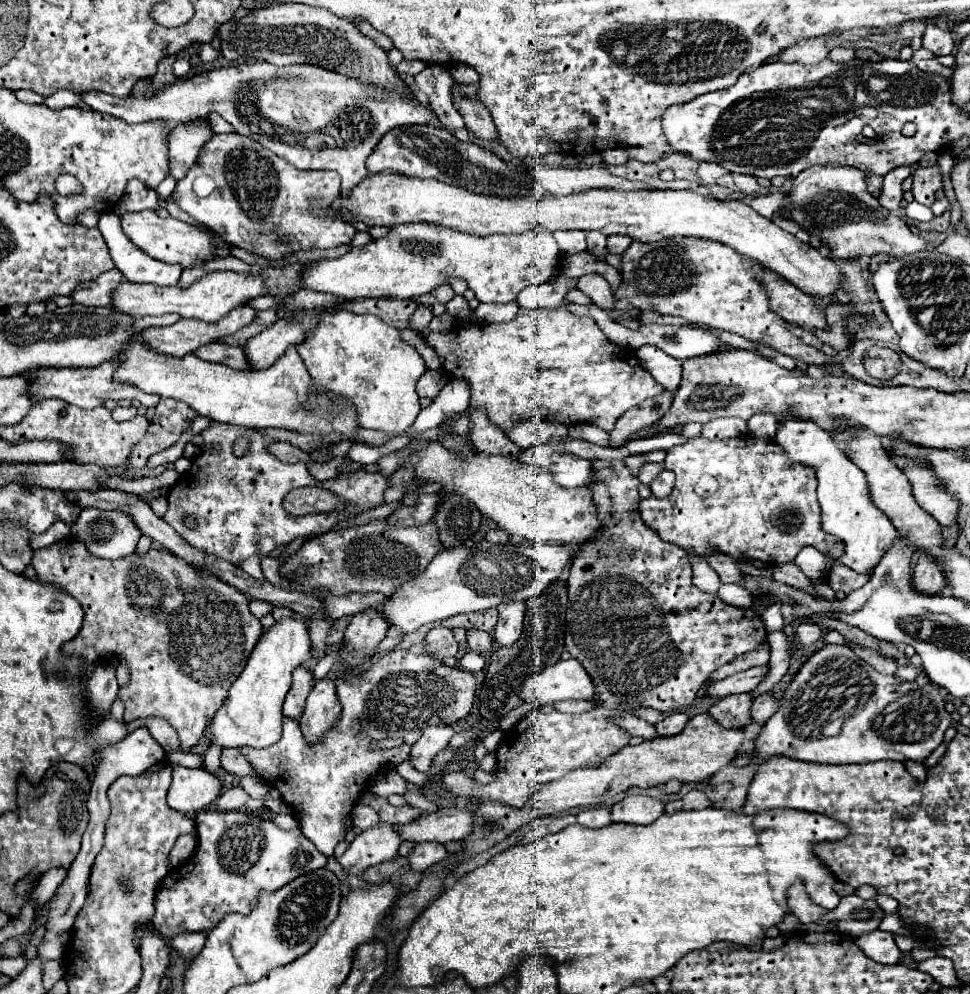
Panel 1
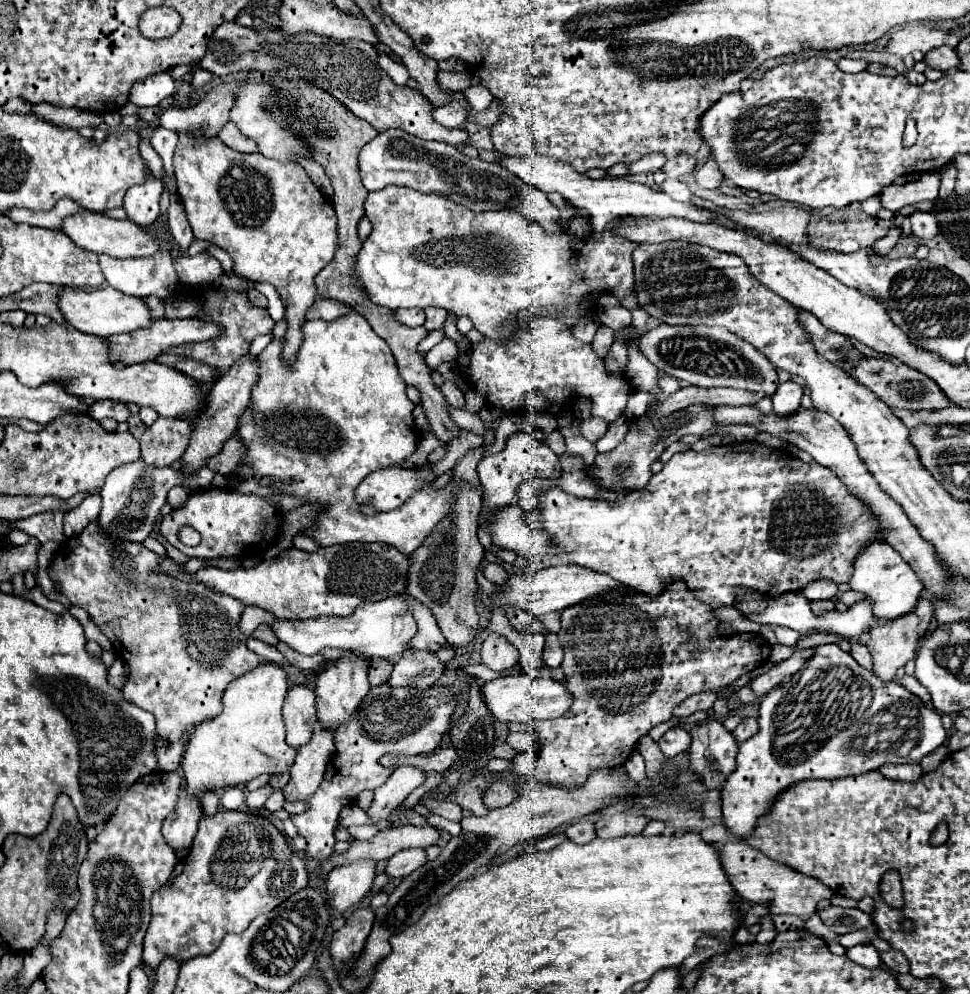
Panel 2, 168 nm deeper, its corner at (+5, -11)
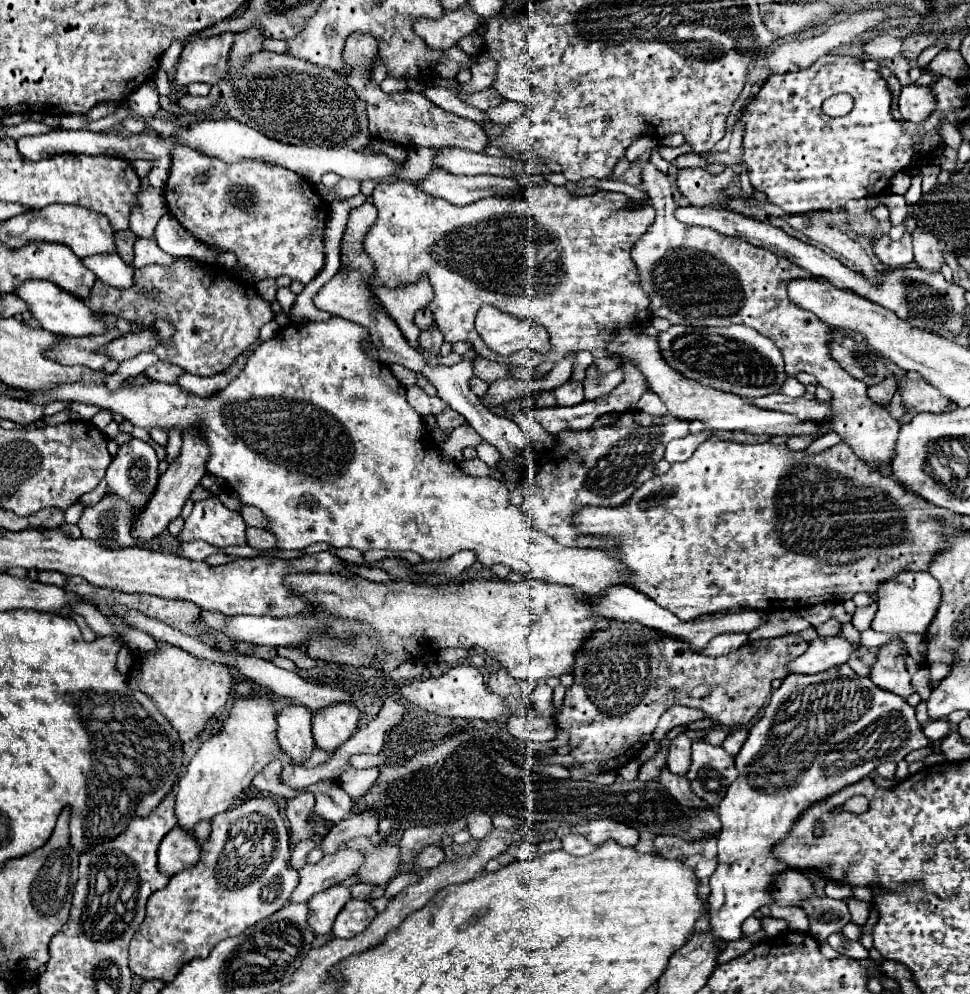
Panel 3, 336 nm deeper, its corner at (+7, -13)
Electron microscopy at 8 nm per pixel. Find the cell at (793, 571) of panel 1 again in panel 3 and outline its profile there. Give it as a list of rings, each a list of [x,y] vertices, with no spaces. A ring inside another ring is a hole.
[[[828,620],[826,624],[818,626],[816,630],[818,630],[818,634],[820,634],[820,636],[838,636],[838,634],[840,634],[840,630],[842,630],[842,624],[840,624],[838,620]]]

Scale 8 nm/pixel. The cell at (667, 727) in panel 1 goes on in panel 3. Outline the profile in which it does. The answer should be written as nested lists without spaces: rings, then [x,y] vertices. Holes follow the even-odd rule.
[[[680,734],[672,740],[670,744],[670,754],[668,754],[668,770],[672,774],[686,774],[690,768],[690,754],[692,754],[692,740],[686,734]]]

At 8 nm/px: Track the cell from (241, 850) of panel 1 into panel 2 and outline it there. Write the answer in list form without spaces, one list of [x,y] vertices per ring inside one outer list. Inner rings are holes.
[[[234,810],[204,816],[198,824],[188,856],[176,864],[166,886],[152,896],[152,922],[144,936],[142,960],[150,968],[156,968],[164,956],[174,956],[178,962],[186,962],[198,954],[210,954],[226,934],[242,934],[256,916],[268,914],[304,886],[308,886],[306,860],[286,844],[286,838],[276,832],[276,826],[264,816]]]

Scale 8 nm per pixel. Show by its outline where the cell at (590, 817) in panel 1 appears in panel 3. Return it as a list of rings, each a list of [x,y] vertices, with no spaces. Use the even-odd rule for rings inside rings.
[[[568,834],[568,836],[562,838],[562,846],[564,846],[566,852],[570,852],[574,856],[586,856],[586,854],[590,854],[590,852],[596,850],[596,848],[592,848],[588,844],[588,840],[584,840],[584,836],[572,836],[572,834]]]

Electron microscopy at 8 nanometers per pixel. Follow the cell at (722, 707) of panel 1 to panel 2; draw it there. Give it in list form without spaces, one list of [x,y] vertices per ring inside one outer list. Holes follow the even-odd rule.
[[[716,718],[692,728],[690,746],[690,766],[702,778],[706,788],[718,788],[730,776],[736,766],[738,742],[732,732]]]

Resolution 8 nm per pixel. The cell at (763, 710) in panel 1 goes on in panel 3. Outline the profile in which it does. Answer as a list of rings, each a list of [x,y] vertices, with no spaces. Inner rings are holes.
[[[742,726],[742,728],[736,728],[734,732],[730,732],[728,736],[726,736],[726,740],[724,740],[724,750],[730,754],[730,756],[736,756],[738,752],[740,752],[740,748],[742,748],[742,744],[744,744],[744,740],[746,740],[746,734],[748,734],[748,730]]]

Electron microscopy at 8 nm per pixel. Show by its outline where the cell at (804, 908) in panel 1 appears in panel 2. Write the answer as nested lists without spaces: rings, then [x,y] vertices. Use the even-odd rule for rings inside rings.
[[[726,842],[720,846],[722,850],[722,864],[726,866],[726,874],[730,878],[730,884],[738,894],[754,904],[764,904],[774,916],[780,914],[794,914],[802,920],[808,920],[810,914],[814,914],[816,904],[824,898],[832,898],[832,890],[824,886],[820,880],[814,880],[806,874],[798,874],[796,870],[790,870],[788,866],[770,860],[762,852],[754,850],[752,846],[746,846],[744,842]]]

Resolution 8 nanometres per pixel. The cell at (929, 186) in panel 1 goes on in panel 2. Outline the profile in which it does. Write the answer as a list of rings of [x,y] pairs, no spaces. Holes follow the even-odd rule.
[[[912,212],[910,222],[912,222],[912,232],[918,238],[934,238],[938,234],[934,212]]]

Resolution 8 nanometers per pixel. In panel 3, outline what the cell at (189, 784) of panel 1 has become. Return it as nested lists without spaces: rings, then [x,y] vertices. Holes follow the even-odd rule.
[[[172,828],[158,848],[158,870],[166,876],[174,876],[186,868],[192,868],[200,860],[200,846],[194,836],[184,836],[180,828]]]

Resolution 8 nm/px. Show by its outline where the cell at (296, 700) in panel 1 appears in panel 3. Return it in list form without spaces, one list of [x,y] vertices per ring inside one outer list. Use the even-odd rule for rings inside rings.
[[[286,706],[282,710],[282,714],[278,716],[278,744],[292,758],[294,766],[304,764],[314,750],[310,720],[312,720],[312,712],[308,712],[308,708],[304,708],[304,706]]]

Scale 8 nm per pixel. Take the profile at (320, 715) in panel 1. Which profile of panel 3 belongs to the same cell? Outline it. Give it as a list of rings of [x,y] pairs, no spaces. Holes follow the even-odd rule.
[[[300,792],[296,798],[288,800],[286,818],[290,822],[292,844],[300,840],[308,840],[314,834],[324,836],[328,832],[328,826],[324,824],[324,820],[314,814],[314,796],[308,792]]]

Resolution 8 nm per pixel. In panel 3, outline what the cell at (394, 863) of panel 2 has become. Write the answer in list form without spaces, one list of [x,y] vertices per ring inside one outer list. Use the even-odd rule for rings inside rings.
[[[360,838],[352,842],[352,848],[364,854],[364,862],[354,874],[360,882],[386,886],[396,876],[400,864],[398,846],[376,846],[370,838]]]

